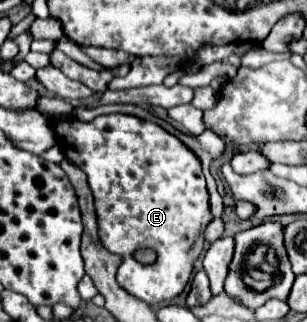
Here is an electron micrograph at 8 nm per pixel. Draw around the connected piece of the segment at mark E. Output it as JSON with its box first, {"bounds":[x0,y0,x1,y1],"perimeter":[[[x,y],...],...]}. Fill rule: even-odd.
{"bounds":[51,115,213,305],"perimeter":[[[69,115],[51,119],[51,127],[65,159],[77,163],[77,167],[81,167],[87,175],[89,187],[95,197],[99,239],[105,249],[121,257],[117,283],[127,293],[149,305],[171,303],[185,291],[195,269],[195,261],[205,251],[205,227],[213,219],[213,215],[209,213],[209,193],[197,155],[181,139],[177,139],[157,123],[133,115],[99,115],[89,123]],[[139,249],[153,249],[157,253],[155,263],[139,263],[133,257]]]}

